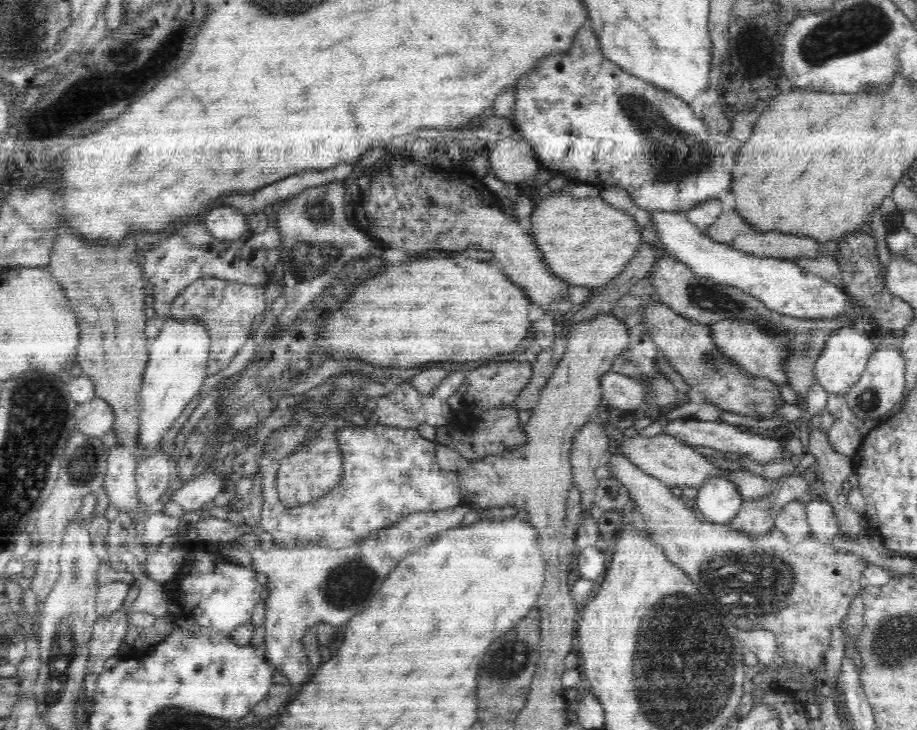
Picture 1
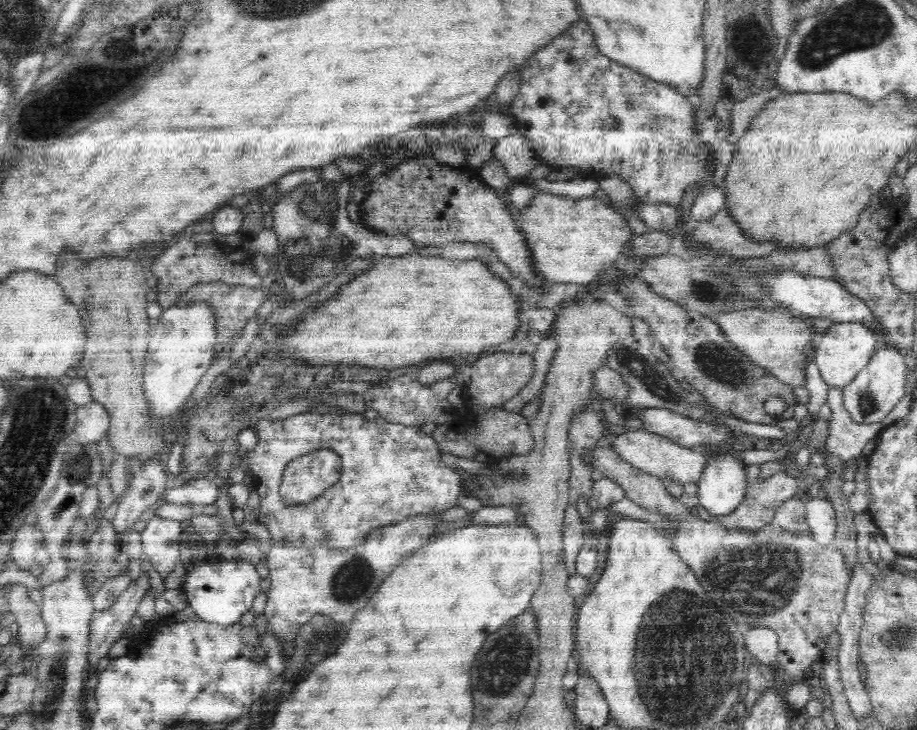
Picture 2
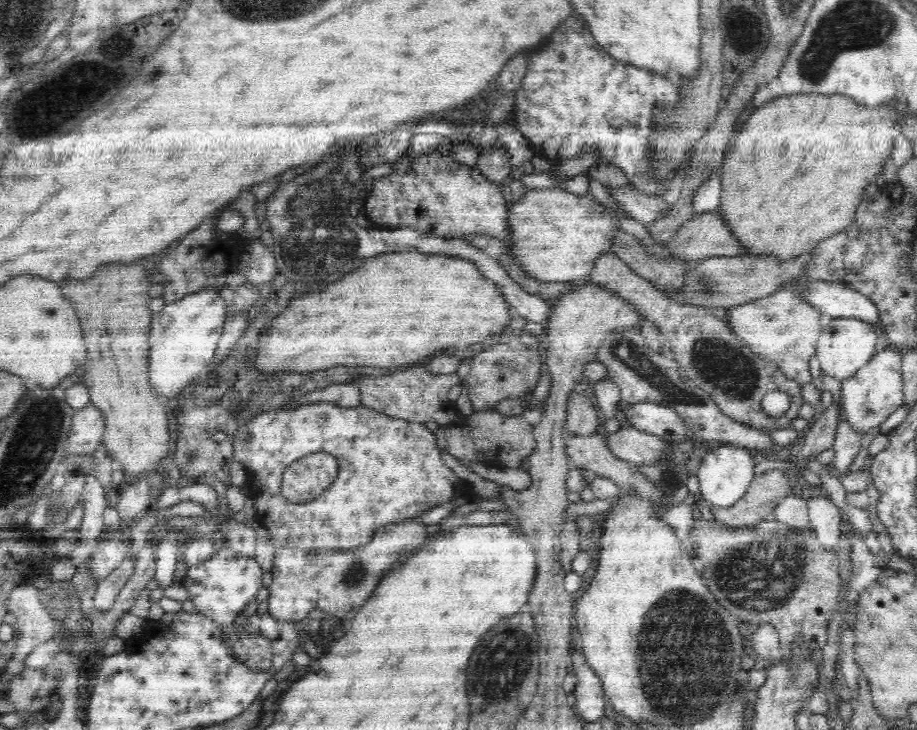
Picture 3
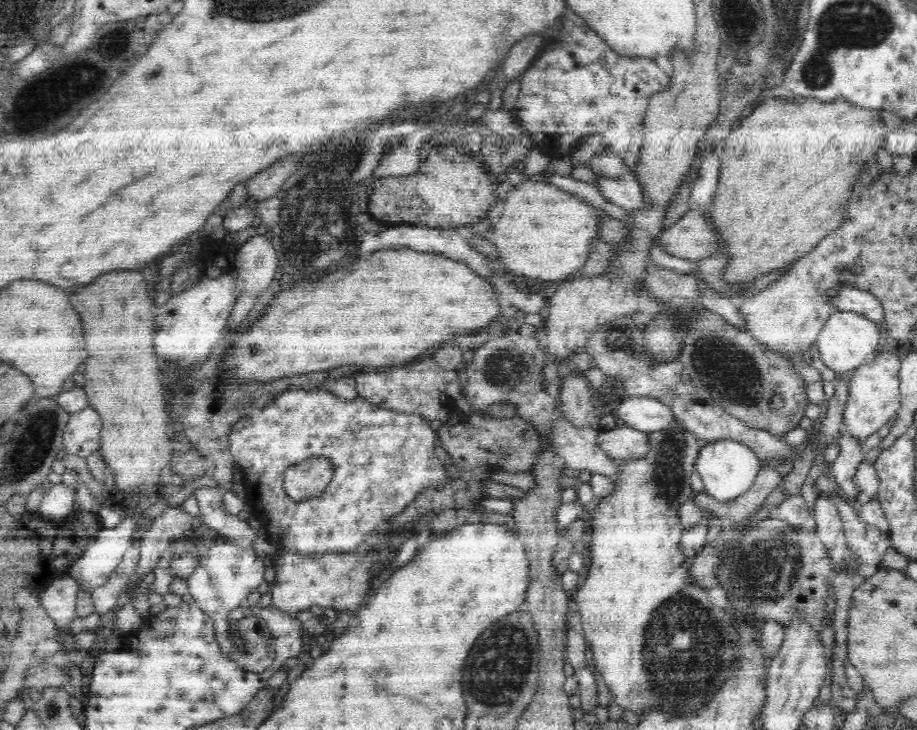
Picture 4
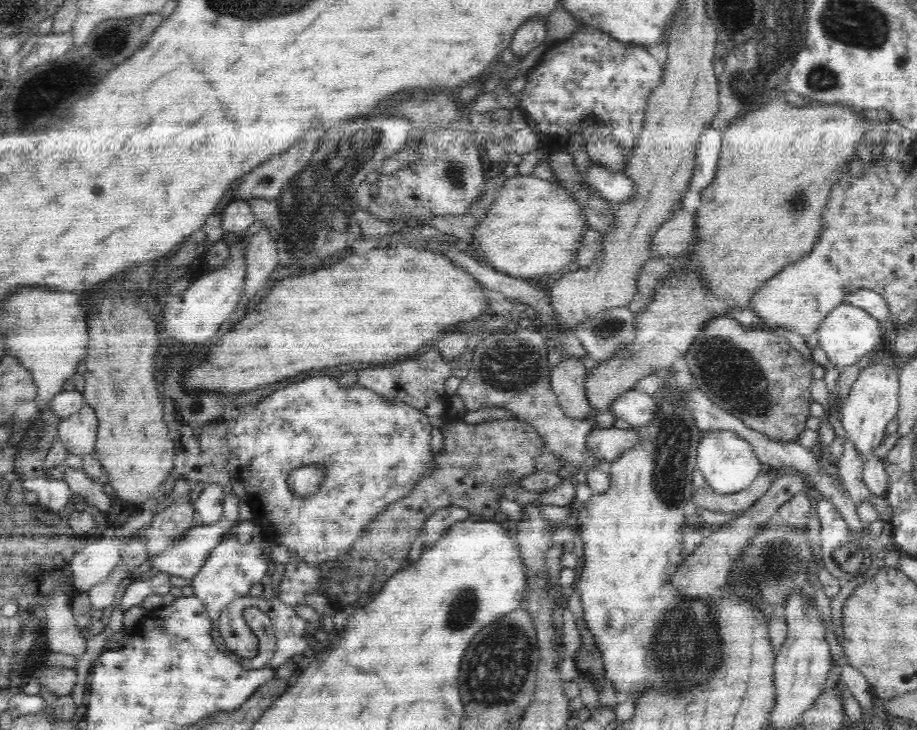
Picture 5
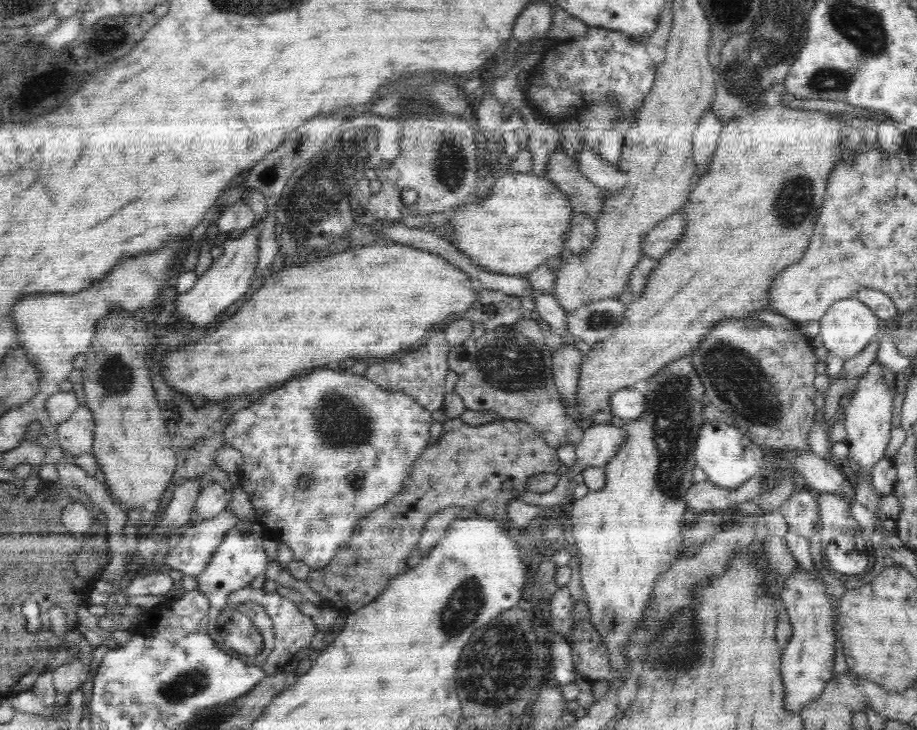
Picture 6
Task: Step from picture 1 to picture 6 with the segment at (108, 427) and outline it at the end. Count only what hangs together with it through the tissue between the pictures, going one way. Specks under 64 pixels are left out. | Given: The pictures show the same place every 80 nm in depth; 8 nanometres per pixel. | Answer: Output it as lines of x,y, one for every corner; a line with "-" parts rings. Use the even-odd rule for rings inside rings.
86,405
78,407
68,420
57,425
57,438
64,451
86,454
93,448
95,422

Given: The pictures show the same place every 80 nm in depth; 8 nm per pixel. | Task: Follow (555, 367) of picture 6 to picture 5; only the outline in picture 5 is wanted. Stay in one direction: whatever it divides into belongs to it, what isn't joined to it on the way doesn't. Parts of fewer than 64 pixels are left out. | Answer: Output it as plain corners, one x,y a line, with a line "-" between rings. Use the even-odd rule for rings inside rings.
569,357
550,371
551,389
558,397
565,415
574,420
593,420
595,413
586,397
585,369
583,361

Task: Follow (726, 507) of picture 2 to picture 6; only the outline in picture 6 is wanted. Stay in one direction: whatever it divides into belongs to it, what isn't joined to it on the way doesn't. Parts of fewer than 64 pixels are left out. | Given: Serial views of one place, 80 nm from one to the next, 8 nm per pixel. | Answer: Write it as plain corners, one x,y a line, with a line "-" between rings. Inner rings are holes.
703,422
696,440
694,456
707,480
722,488
736,488
759,476
761,451
746,431
723,422

